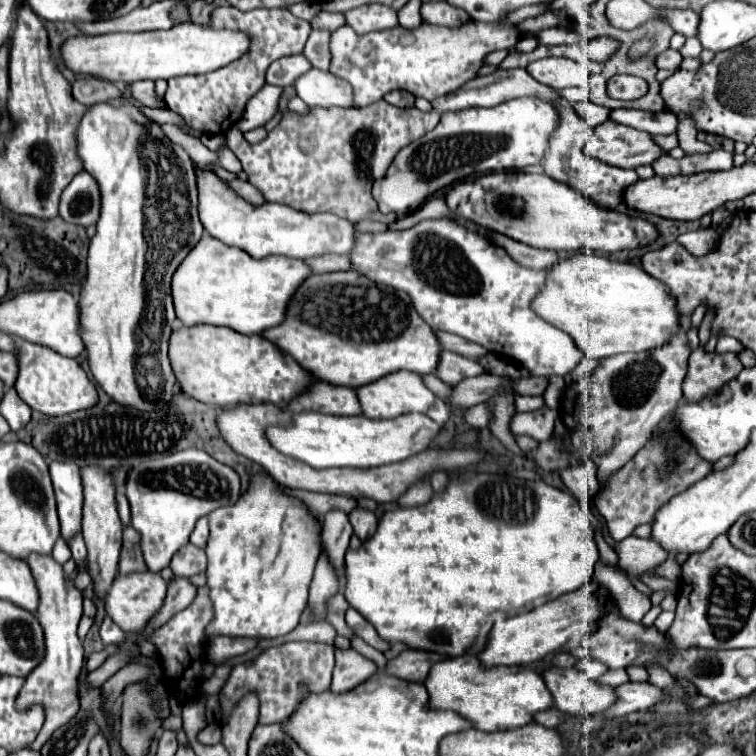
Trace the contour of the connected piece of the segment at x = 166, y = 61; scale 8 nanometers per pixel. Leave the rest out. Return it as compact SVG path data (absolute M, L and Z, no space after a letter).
M183 22L171 30L155 32L115 32L101 36L75 36L69 38L61 52L67 68L73 72L93 74L105 80L121 80L133 84L137 80L169 80L185 74L205 74L219 70L249 52L251 36L241 30L213 28L211 24Z

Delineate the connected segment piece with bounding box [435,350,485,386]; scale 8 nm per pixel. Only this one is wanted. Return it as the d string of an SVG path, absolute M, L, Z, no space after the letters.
M443 352L443 358L439 362L439 370L435 372L445 384L449 386L457 386L463 378L469 376L479 376L483 374L485 368L479 362L471 362L459 354L451 354L451 352Z

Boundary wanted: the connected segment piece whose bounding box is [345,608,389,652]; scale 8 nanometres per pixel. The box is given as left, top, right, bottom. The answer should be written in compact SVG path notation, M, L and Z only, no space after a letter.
M349 608L347 614L345 614L345 620L347 620L347 626L349 626L359 638L363 638L369 646L373 646L373 648L377 648L377 650L381 650L381 652L385 652L385 650L389 648L389 644L379 638L377 630L375 630L357 610Z

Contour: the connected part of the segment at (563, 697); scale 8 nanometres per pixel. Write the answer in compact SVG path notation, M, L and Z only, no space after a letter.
M551 666L543 672L543 680L555 698L555 708L567 714L593 718L615 702L613 688L585 678L579 668Z

